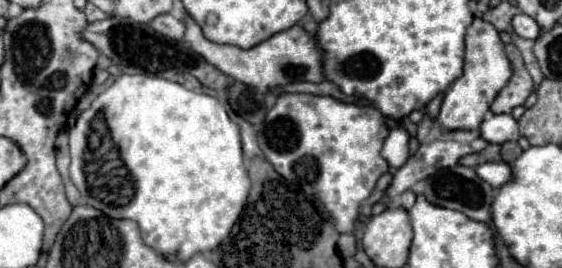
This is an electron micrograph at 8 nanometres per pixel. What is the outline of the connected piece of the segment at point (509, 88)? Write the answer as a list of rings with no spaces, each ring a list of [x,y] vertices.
[[[513,44],[507,46],[507,56],[509,56],[515,72],[513,72],[513,78],[509,80],[509,84],[497,94],[495,102],[491,104],[493,114],[511,114],[511,110],[515,106],[523,106],[525,100],[529,98],[529,94],[535,90],[533,78],[523,66],[521,52]]]

